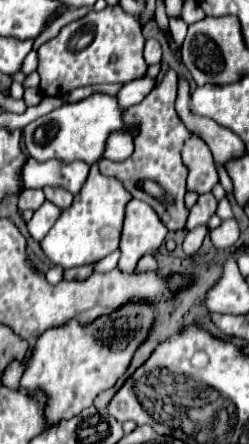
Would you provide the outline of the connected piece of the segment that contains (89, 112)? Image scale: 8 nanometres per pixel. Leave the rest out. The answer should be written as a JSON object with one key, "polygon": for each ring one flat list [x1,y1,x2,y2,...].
{"polygon":[[95,92,89,98,75,102,75,104,63,104,61,108,55,108,53,112,37,118,29,126,23,128,23,144,31,158,45,162,49,158,61,158,65,162,83,160,89,166,103,158,107,138,111,132,125,132,131,138,137,136,139,126,131,124,127,126,123,122,123,108,117,102,117,96,109,96,103,92]]}

